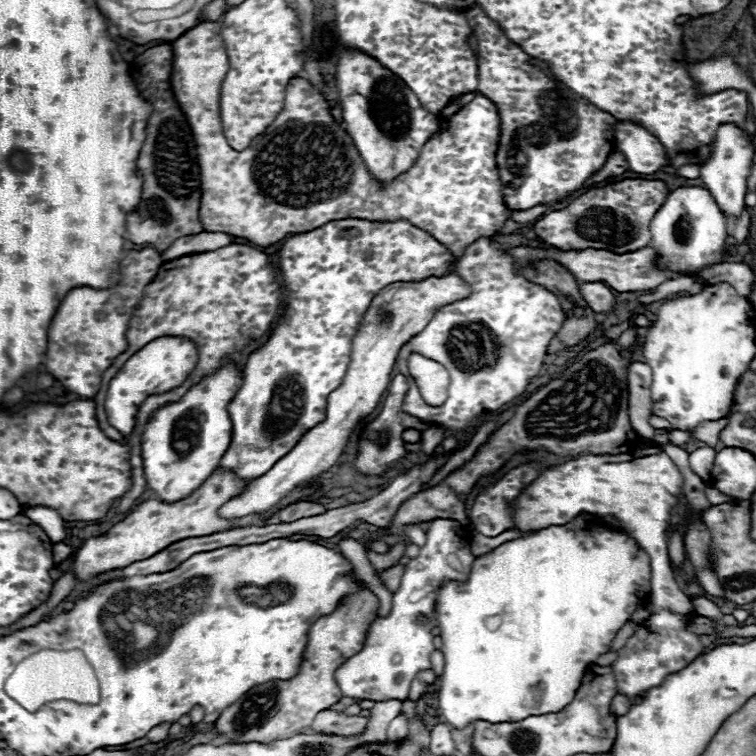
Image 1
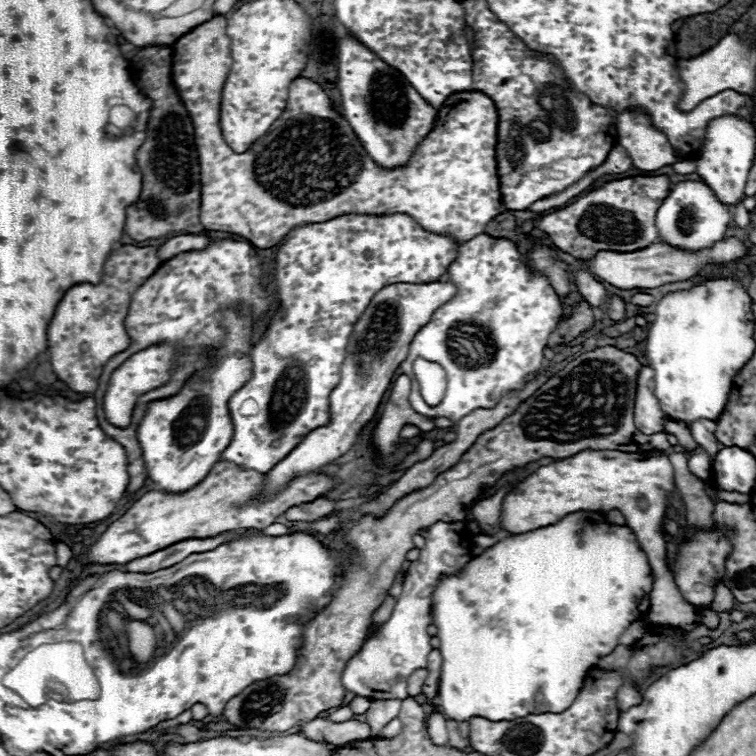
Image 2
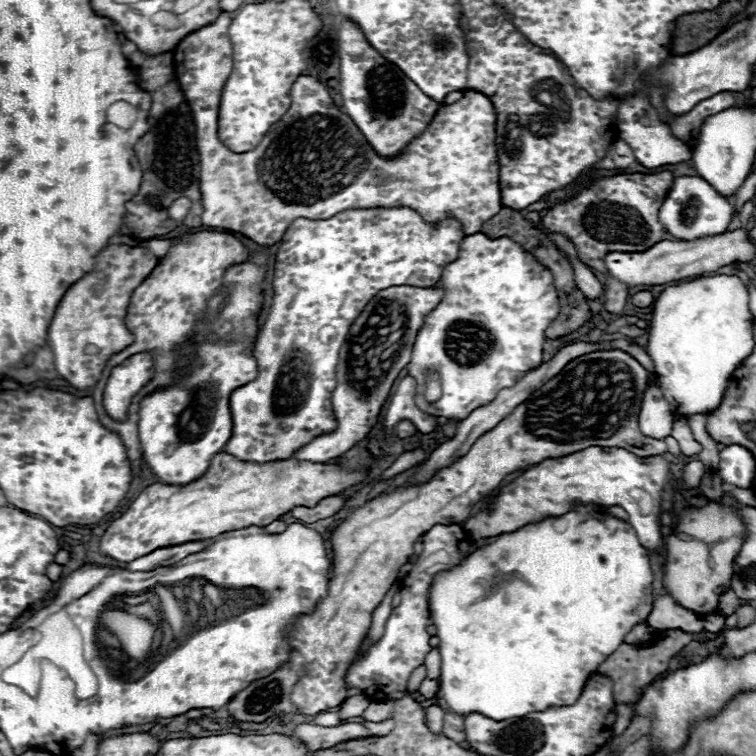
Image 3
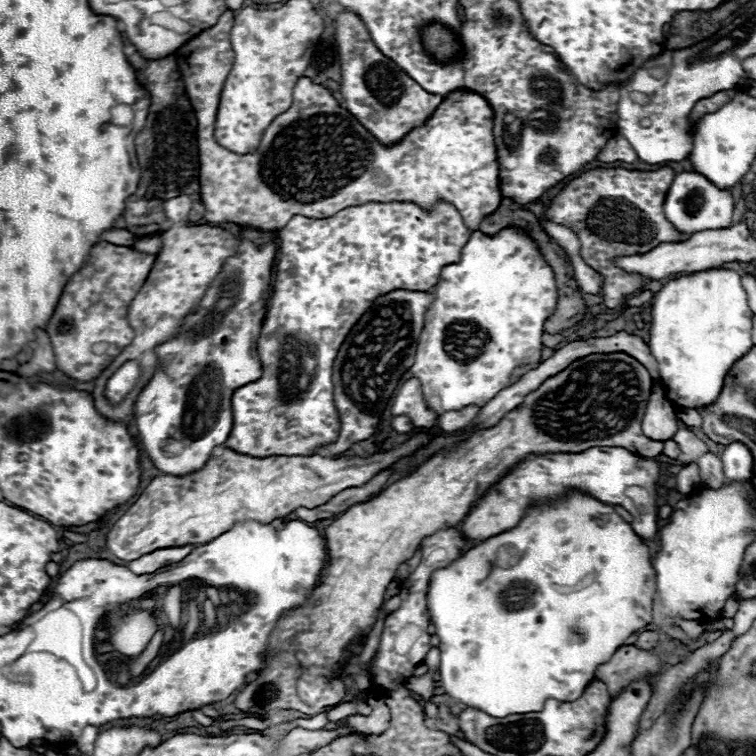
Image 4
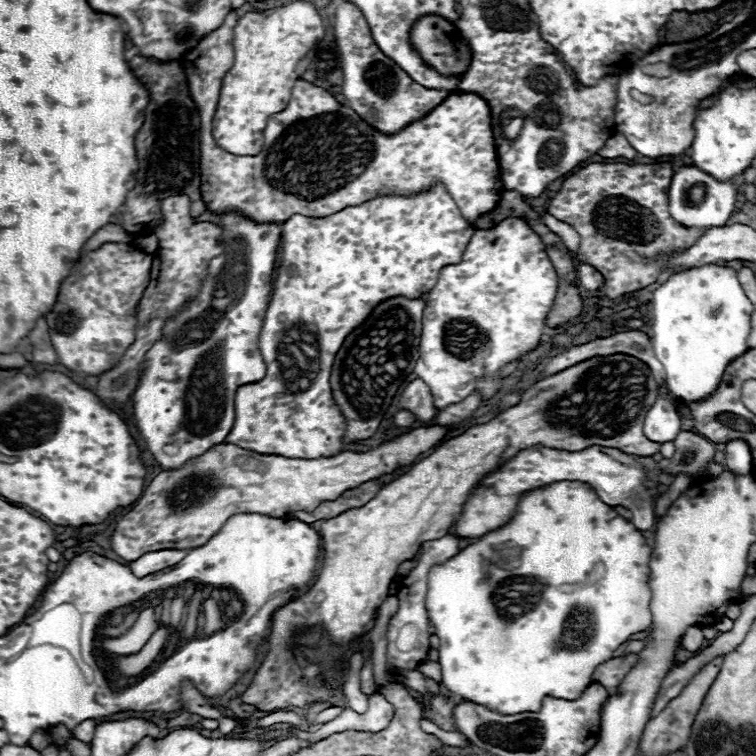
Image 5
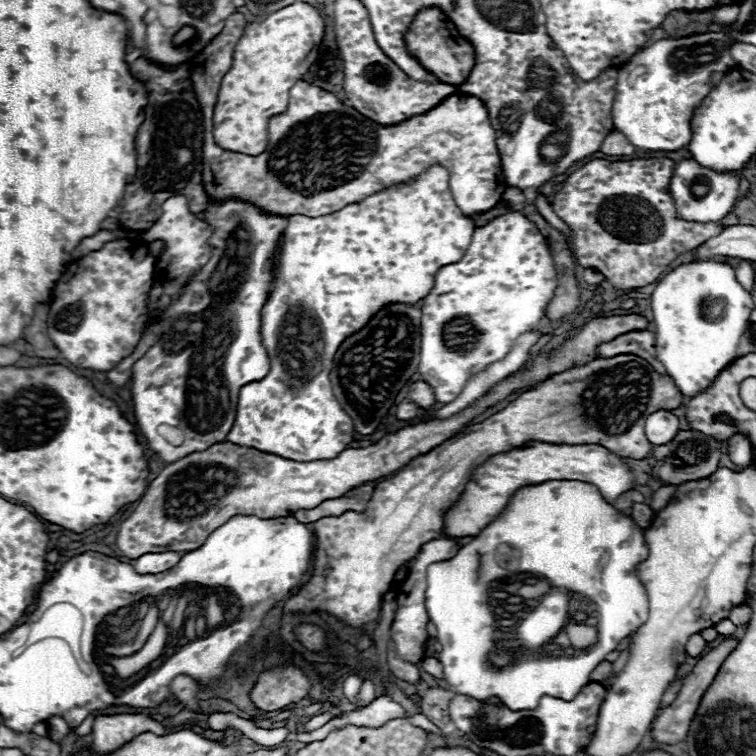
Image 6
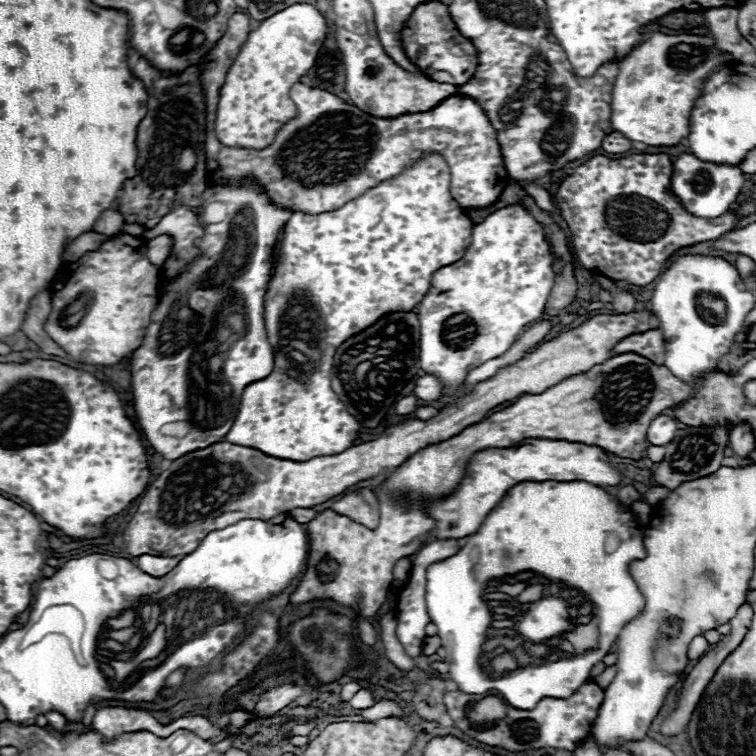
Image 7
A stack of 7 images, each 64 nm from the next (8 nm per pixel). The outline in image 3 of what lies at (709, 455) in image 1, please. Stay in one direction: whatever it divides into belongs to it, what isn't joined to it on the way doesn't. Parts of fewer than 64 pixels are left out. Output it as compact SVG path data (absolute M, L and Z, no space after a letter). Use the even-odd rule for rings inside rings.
M690 460L684 470L686 470L684 480L686 480L686 484L688 484L690 488L692 488L692 486L698 486L698 484L700 484L700 478L702 478L704 472L706 472L706 468L704 468L704 464L702 464L700 460Z

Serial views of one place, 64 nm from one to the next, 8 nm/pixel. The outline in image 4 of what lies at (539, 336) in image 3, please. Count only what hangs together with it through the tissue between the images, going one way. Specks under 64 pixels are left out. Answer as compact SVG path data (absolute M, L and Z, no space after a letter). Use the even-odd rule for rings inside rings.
M504 228L496 236L472 232L462 248L460 262L442 268L440 282L432 292L436 300L424 314L424 328L410 372L420 380L428 408L438 416L448 410L462 410L470 404L484 406L502 388L510 386L510 378L518 366L540 360L544 322L556 310L558 288L552 268L544 262L536 244L522 232L514 228Z

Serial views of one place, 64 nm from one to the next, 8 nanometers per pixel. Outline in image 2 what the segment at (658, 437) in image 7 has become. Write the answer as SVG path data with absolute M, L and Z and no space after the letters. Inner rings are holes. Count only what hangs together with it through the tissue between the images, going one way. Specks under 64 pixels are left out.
M642 366L636 380L636 402L634 402L634 424L642 434L662 432L662 420L666 420L660 404L654 396L654 370Z

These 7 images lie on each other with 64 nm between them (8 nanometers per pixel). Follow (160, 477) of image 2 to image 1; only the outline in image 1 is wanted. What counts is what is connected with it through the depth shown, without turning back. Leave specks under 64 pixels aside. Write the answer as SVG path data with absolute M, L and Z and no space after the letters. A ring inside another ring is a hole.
M230 362L220 372L192 386L180 402L160 408L142 432L146 482L162 502L172 504L190 496L190 492L198 490L216 472L220 458L232 440L232 422L226 406L234 398L240 384L242 372Z

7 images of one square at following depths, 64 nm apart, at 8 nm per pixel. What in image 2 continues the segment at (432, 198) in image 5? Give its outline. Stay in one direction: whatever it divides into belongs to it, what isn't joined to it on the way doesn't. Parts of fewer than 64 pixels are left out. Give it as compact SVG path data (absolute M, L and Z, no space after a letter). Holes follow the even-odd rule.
M346 214L322 224L310 224L290 230L276 254L276 290L280 306L266 334L250 352L252 378L228 402L230 418L234 424L234 436L226 452L222 452L222 458L238 464L240 468L264 474L272 466L276 466L276 462L286 458L308 432L328 424L328 398L340 382L340 366L346 356L346 344L354 324L358 322L358 316L362 316L366 304L370 304L374 294L384 286L396 282L424 284L444 276L458 254L456 244L448 240L450 238L446 236L426 232L406 214ZM246 400L254 400L258 404L258 414L240 414L240 408Z

